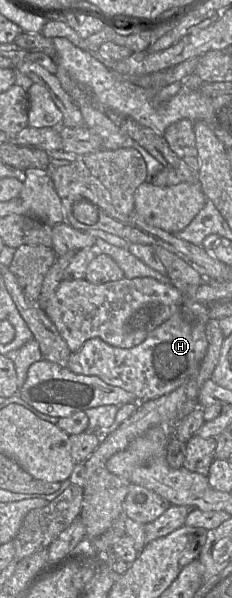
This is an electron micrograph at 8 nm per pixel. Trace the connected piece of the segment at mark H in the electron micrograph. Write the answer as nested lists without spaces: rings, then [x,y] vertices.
[[[178,311],[151,331],[142,343],[131,348],[112,346],[99,337],[91,338],[77,352],[71,353],[66,367],[76,374],[97,376],[107,384],[132,393],[138,401],[144,401],[168,394],[187,383],[197,372],[207,349],[205,324],[190,322]]]

